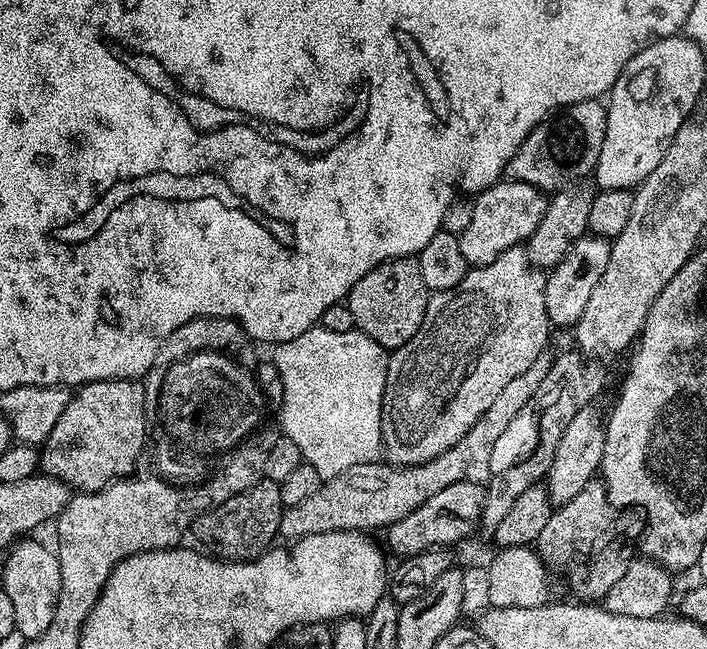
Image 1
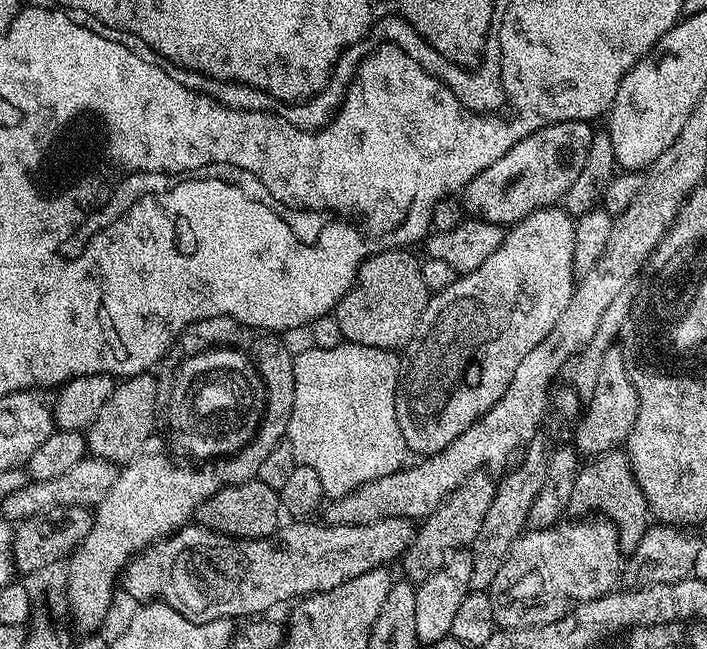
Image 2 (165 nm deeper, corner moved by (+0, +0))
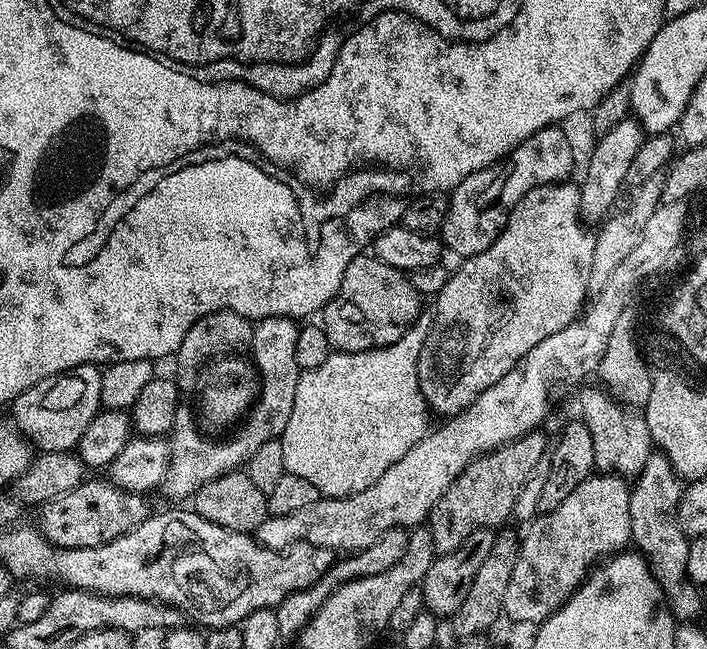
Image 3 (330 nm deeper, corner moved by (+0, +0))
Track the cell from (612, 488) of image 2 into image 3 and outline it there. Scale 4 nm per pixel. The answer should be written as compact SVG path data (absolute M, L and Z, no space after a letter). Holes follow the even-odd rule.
M584 386L580 392L579 419L590 430L590 438L594 441L594 462L601 473L625 478L639 476L642 466L646 466L646 458L654 451L650 426L646 426L643 415L613 398L603 387L588 388Z

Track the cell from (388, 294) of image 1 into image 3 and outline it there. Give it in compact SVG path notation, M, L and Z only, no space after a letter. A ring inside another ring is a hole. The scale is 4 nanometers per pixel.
M361 254L346 266L346 274L342 274L342 286L338 286L338 294L324 308L322 327L326 330L326 338L330 346L338 352L365 352L371 348L385 348L406 334L412 325L421 319L420 303L422 297L414 290L407 275L399 272L394 266L386 266L375 254Z

